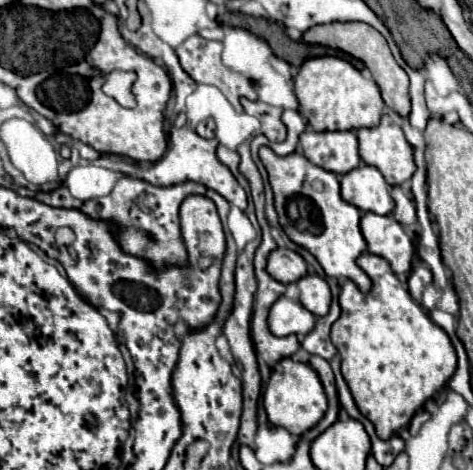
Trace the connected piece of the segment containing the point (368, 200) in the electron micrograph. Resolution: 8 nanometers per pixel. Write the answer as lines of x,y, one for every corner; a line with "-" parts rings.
360,164
356,170
340,178
342,198
362,212
390,214
394,210
394,200
390,196
390,186
378,168

